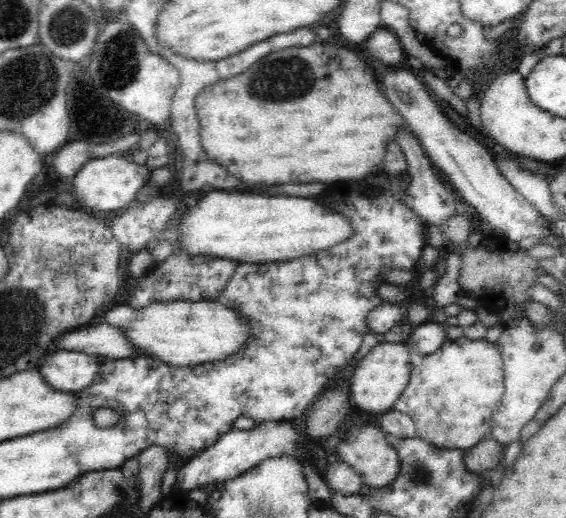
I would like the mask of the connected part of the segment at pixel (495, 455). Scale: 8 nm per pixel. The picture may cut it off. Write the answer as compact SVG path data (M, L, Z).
M492 437L482 438L470 449L461 450L464 466L477 474L494 474L494 467L498 465L504 447Z

